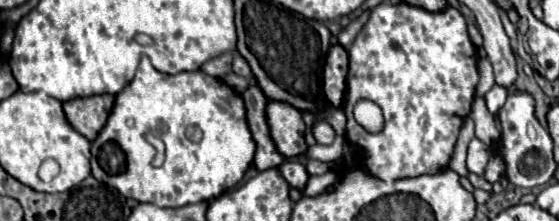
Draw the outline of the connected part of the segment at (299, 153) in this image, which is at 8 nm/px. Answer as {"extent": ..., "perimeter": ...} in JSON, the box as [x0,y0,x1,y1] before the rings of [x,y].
{"extent":[266,101,308,159],"perimeter":[[[268,101],[266,115],[268,115],[270,135],[276,143],[276,149],[286,159],[306,157],[308,145],[306,145],[306,139],[304,139],[306,125],[302,121],[302,113],[294,107],[286,105],[286,103]]]}

